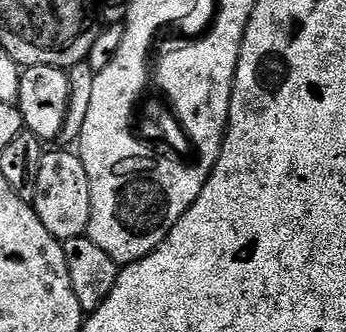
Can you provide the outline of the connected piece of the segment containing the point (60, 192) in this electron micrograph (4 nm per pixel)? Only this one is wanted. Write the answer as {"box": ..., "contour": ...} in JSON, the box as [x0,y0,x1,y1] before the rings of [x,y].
{"box":[32,149,92,241],"contour":[[[60,149],[64,151],[50,151],[47,150],[42,156],[40,161],[40,173],[36,176],[36,197],[32,204],[34,211],[40,217],[40,221],[44,225],[44,229],[48,229],[48,233],[52,233],[52,237],[59,241],[65,241],[67,239],[81,239],[89,232],[90,229],[90,214],[92,213],[92,193],[90,192],[90,186],[88,185],[88,169],[84,169],[84,161],[70,149]]]}

